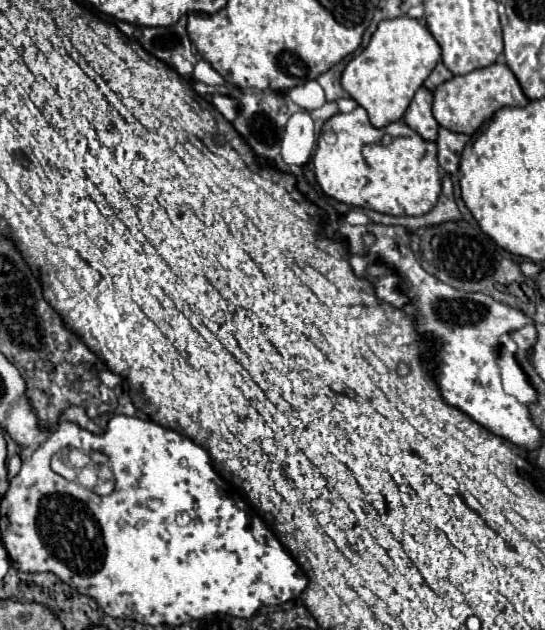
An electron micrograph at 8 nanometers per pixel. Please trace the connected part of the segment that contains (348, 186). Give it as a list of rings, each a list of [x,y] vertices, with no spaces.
[[[356,106],[348,114],[334,114],[324,124],[312,162],[320,188],[348,206],[392,216],[422,216],[436,206],[440,196],[436,154],[436,142],[420,138],[404,120],[374,128],[366,110]]]

